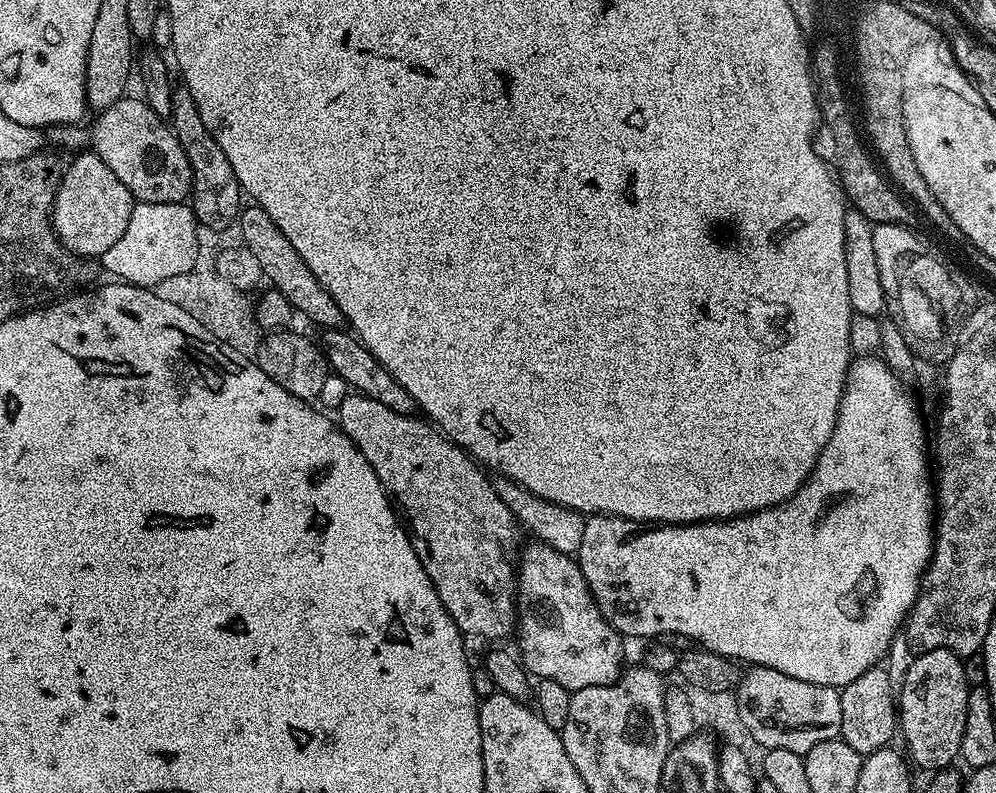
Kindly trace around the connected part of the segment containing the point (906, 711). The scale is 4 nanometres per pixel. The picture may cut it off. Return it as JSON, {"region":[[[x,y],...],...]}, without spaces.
{"region":[[[939,648],[920,652],[917,657],[905,670],[904,681],[898,684],[898,728],[902,736],[904,732],[907,755],[915,767],[917,764],[920,768],[944,770],[960,755],[970,686],[966,682],[964,661],[956,653]]]}

